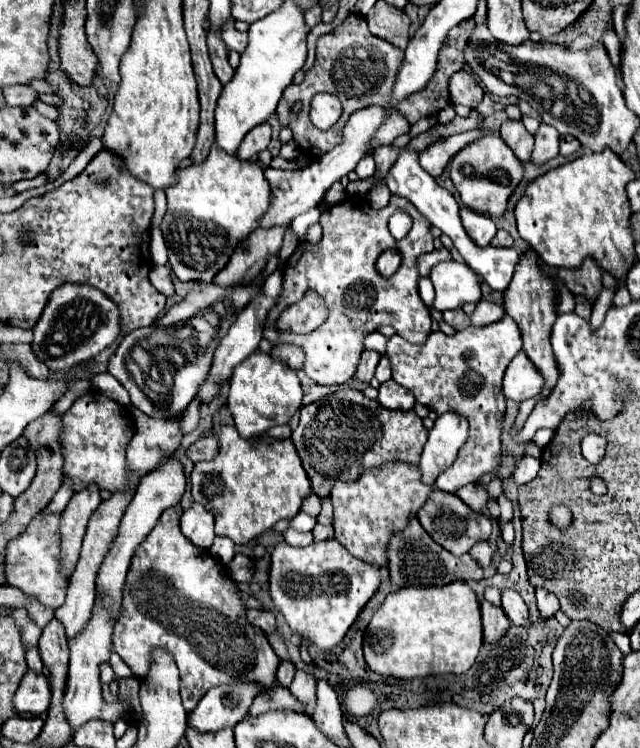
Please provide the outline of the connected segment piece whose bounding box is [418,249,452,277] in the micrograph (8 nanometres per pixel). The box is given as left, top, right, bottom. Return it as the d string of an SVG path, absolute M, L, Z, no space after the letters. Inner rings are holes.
M442 249L442 251L432 251L432 253L424 253L424 255L418 257L418 273L420 273L422 277L426 277L436 263L446 261L446 259L452 259L450 251L446 251L446 249Z

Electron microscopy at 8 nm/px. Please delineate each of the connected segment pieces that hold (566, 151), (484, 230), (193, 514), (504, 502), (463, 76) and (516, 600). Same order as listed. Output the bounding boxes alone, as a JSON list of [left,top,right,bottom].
[[560,135,582,157],[460,207,496,247],[180,503,214,549],[497,493,515,530],[450,69,484,109],[502,589,530,625]]

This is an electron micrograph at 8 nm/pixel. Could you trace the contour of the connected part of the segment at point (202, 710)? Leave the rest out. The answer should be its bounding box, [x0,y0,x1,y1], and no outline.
[188,683,264,731]

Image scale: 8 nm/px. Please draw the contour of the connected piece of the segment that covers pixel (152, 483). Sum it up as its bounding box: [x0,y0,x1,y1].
[96,457,186,621]

